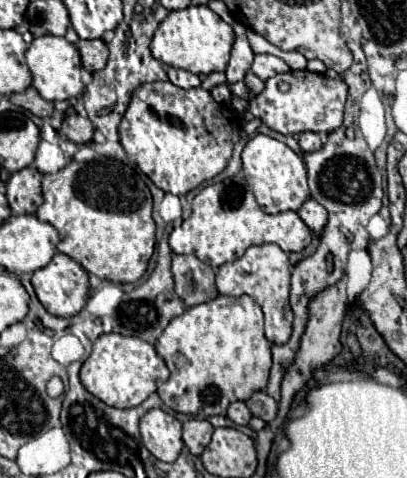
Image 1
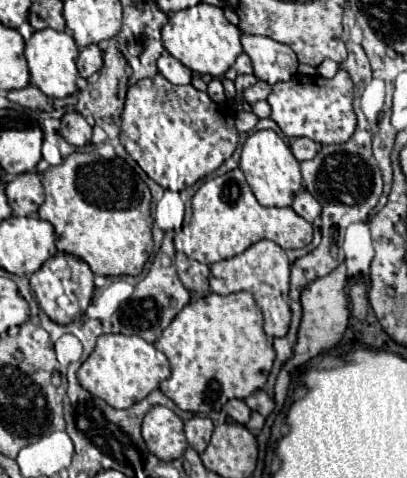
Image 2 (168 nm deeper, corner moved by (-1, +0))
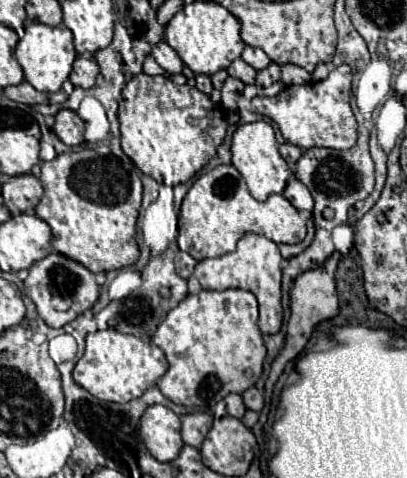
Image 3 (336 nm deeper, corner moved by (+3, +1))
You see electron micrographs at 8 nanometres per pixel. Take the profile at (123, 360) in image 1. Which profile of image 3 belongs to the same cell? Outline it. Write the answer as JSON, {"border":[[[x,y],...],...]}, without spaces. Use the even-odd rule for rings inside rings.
{"border":[[[98,330],[86,336],[84,356],[74,366],[74,380],[98,400],[106,402],[130,402],[140,398],[148,388],[156,386],[158,378],[168,370],[164,352],[132,334],[120,334],[118,330]]]}

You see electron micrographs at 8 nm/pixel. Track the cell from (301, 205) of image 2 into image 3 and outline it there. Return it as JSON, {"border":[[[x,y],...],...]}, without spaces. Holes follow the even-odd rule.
{"border":[[[290,178],[286,190],[284,190],[284,196],[292,202],[292,206],[296,206],[296,210],[306,210],[310,212],[314,208],[314,200],[308,192],[308,188],[298,180],[298,178]]]}

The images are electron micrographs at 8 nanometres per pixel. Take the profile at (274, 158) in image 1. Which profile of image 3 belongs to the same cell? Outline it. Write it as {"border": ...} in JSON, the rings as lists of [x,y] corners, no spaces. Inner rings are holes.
{"border":[[[266,122],[240,124],[236,128],[234,140],[232,140],[232,166],[242,174],[242,178],[248,184],[250,194],[256,200],[264,200],[270,194],[282,194],[284,186],[292,178],[292,170],[290,170],[288,162],[284,162],[284,158],[280,156],[274,130]]]}

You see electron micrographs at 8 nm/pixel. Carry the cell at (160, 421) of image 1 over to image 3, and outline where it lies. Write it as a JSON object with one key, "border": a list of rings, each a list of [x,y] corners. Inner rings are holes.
{"border":[[[148,406],[140,420],[140,438],[150,454],[160,462],[170,462],[180,454],[180,418],[166,406]]]}

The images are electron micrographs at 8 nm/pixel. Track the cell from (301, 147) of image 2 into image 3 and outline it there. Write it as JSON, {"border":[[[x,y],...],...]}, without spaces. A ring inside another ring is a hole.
{"border":[[[286,142],[286,144],[282,144],[280,146],[280,154],[282,154],[282,158],[294,168],[294,164],[298,162],[298,158],[302,156],[302,150],[298,148],[298,146],[294,146],[294,144],[290,144],[290,142]]]}

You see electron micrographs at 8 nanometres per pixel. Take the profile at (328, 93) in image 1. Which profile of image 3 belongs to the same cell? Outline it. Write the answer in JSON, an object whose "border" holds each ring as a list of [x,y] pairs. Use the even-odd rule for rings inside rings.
{"border":[[[342,64],[338,68],[332,68],[326,80],[286,86],[280,94],[272,98],[252,98],[252,112],[268,116],[272,122],[276,122],[284,140],[300,146],[302,150],[314,146],[348,150],[356,144],[356,118],[350,108],[350,80],[350,66]]]}

